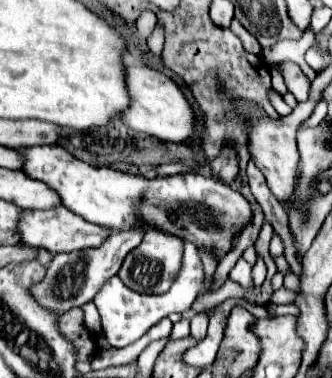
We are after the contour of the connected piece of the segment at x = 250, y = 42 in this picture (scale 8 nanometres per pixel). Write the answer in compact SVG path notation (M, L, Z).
M237 19L232 20L230 30L240 38L245 50L252 52L252 54L256 54L256 56L262 52L258 40L256 40L256 38L254 38L254 36L252 36Z

